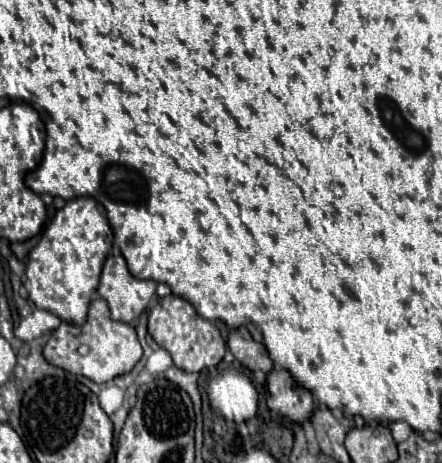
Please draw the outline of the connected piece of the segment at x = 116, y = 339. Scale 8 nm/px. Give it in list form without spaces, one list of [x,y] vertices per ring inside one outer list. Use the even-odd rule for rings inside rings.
[[[97,298],[91,302],[89,318],[83,326],[61,322],[61,326],[51,334],[49,342],[43,348],[43,356],[49,364],[59,366],[71,374],[81,374],[97,384],[105,384],[113,380],[115,376],[129,372],[139,362],[141,354],[143,350],[141,350],[135,330],[125,322],[111,320],[109,306],[103,298]],[[83,346],[89,346],[87,354],[83,352]]]

